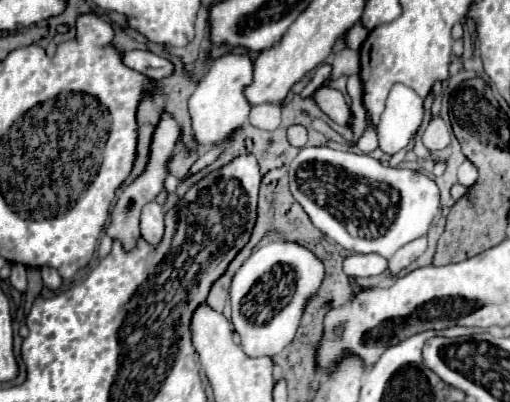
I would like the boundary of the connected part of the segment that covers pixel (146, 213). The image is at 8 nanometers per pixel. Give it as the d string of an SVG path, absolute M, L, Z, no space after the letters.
M151 201L141 213L141 237L149 245L159 245L165 233L165 213L159 203Z

